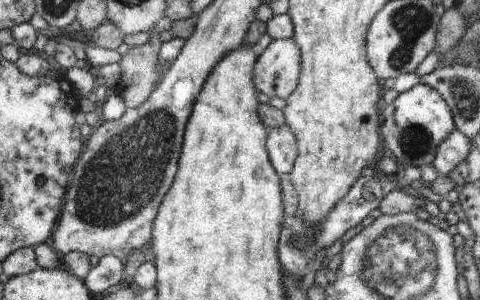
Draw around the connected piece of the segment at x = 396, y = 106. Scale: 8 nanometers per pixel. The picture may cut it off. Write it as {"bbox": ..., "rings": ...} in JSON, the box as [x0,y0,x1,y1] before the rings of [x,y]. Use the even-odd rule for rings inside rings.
{"bbox":[380,82,455,169],"rings":[[[422,82],[399,94],[392,103],[383,103],[380,116],[384,118],[380,126],[384,142],[402,169],[409,166],[422,168],[432,164],[438,145],[455,129],[454,119],[449,117],[443,96]]]}

